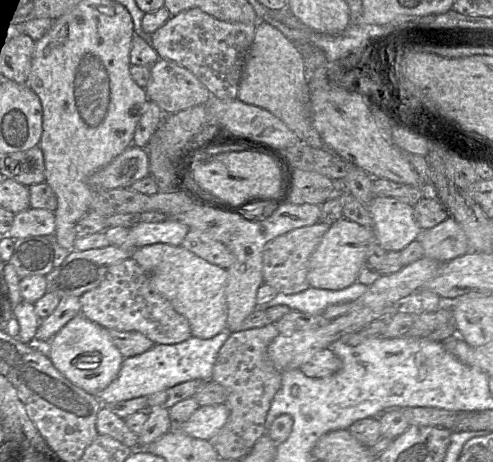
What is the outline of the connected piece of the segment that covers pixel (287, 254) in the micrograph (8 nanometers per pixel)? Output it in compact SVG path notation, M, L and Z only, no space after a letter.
M317 222L293 229L268 241L262 252L263 282L282 294L296 294L310 288L307 280L309 260L329 227L326 223Z

